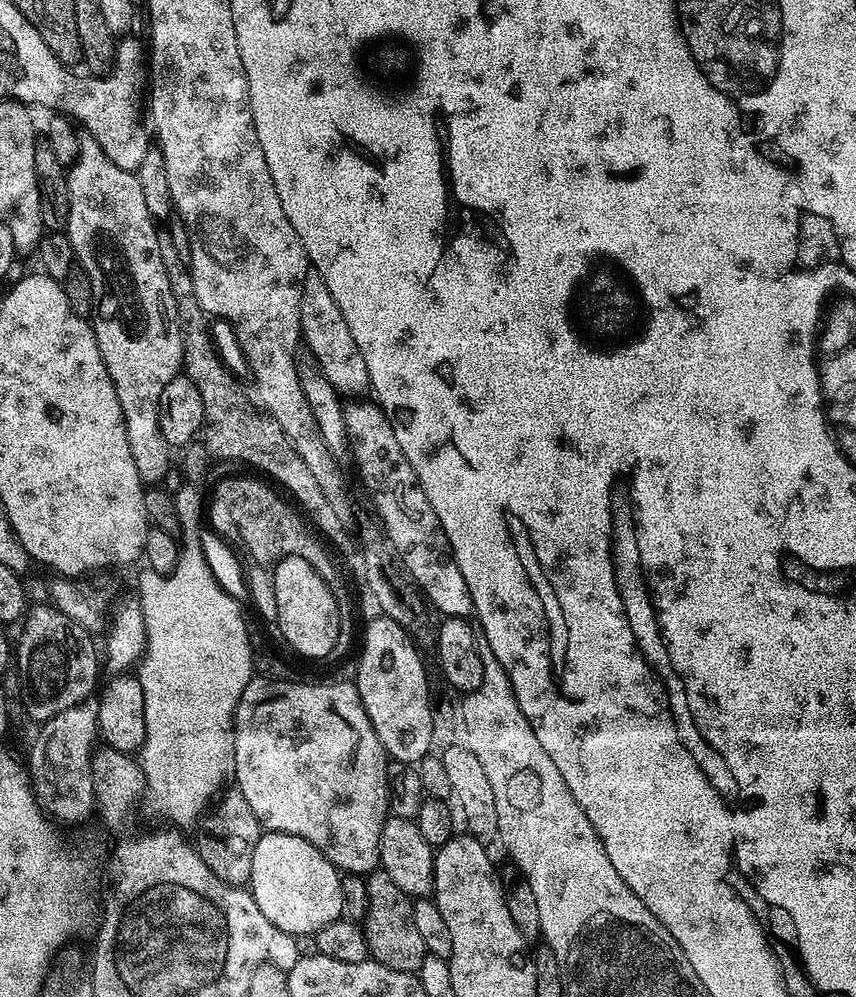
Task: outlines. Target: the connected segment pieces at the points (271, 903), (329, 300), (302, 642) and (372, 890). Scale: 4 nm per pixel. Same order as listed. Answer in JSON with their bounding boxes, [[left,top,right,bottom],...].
[[250,831,342,934],[300,270,369,398],[272,556,340,660],[362,870,425,973]]

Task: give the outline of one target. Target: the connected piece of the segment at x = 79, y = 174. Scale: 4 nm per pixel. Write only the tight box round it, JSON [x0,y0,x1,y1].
[66,135,183,486]

